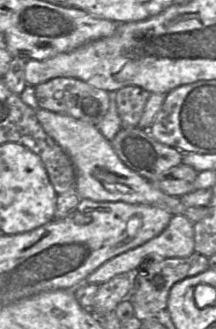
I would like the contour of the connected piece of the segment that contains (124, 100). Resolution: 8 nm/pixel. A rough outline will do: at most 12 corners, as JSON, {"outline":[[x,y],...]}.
{"outline":[[139,86],[116,92],[122,126],[137,126],[151,93]]}

